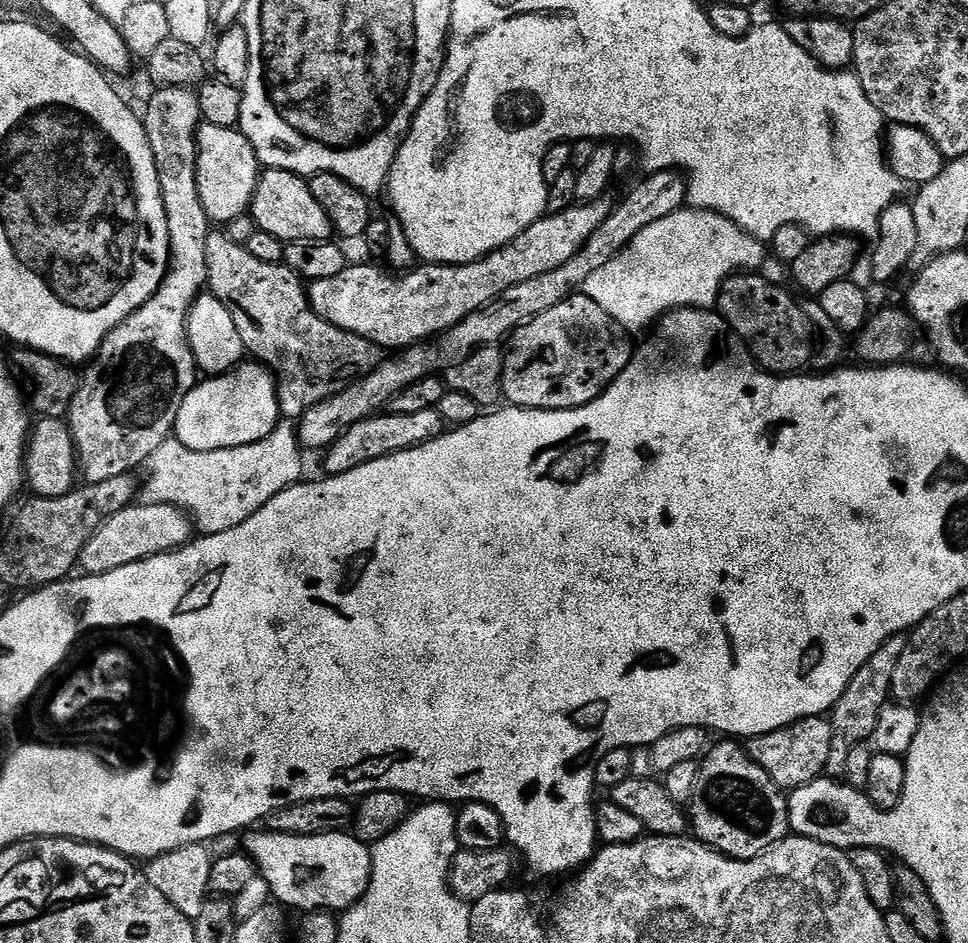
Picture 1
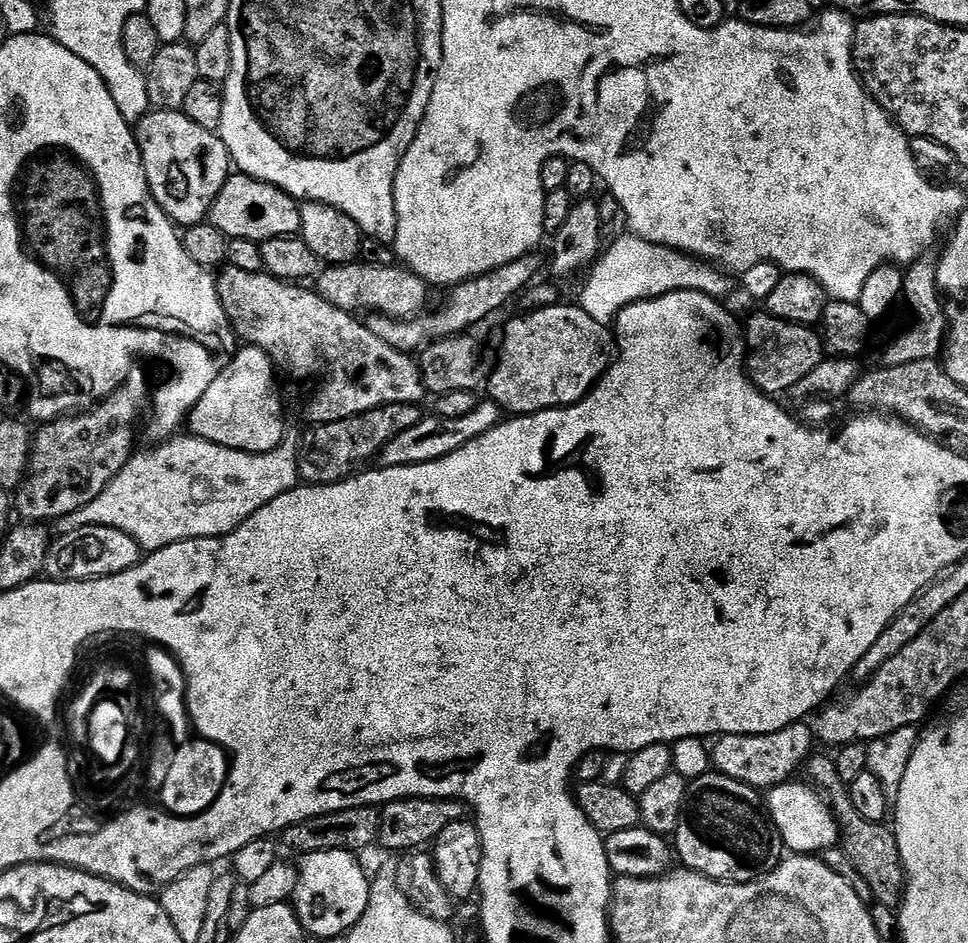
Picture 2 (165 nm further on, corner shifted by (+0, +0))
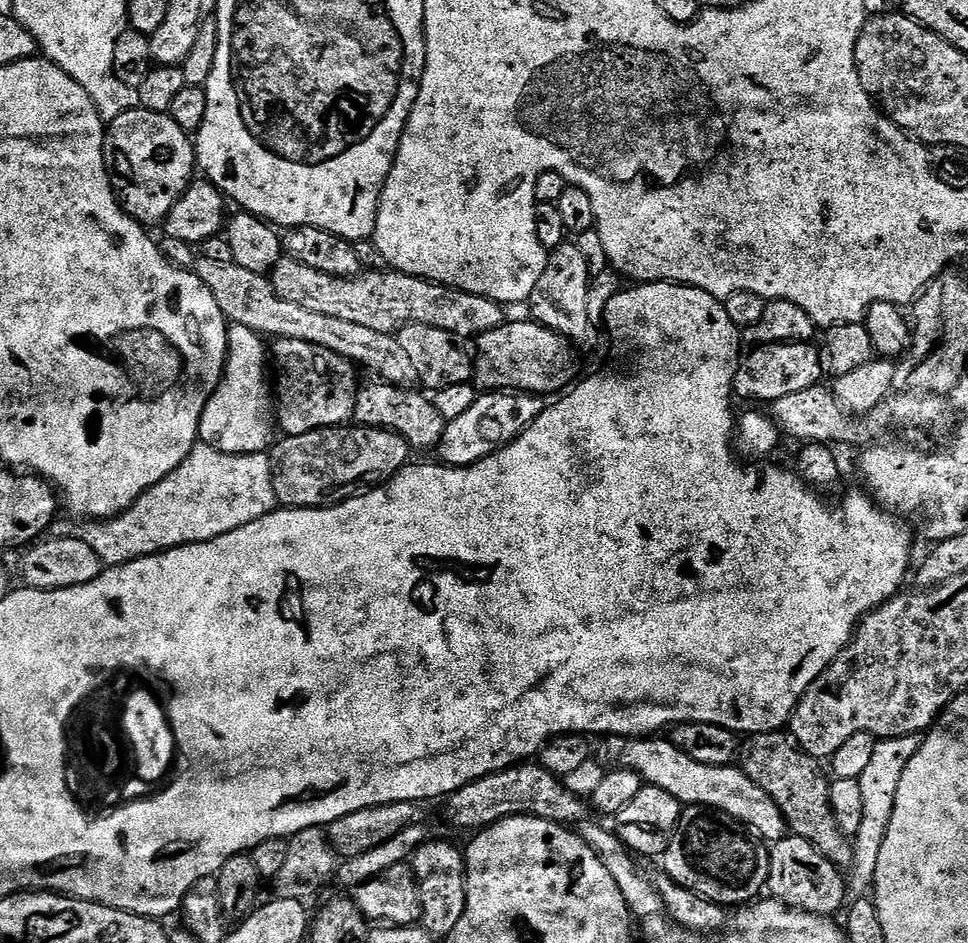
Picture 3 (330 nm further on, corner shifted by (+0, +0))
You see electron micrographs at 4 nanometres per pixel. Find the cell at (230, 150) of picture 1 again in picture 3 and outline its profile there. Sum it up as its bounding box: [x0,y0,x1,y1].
[110,106,198,226]

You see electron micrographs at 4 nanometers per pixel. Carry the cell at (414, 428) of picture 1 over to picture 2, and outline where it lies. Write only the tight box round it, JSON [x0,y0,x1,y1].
[379,398,502,468]

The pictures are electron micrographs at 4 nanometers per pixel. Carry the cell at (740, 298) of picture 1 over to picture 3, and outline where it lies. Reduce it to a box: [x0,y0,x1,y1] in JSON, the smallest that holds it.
[734,344,824,402]

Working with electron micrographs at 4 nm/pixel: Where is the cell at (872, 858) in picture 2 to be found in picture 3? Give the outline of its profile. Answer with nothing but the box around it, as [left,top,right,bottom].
[742,730,853,869]

